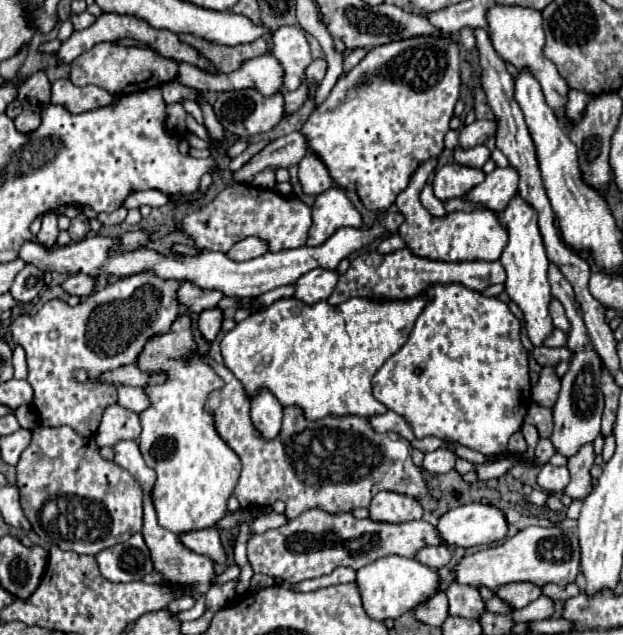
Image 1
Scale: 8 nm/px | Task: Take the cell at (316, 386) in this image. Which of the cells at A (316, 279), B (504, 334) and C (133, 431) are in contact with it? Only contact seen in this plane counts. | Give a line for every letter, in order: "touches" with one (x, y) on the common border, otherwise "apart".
A: touches (306, 302)
B: touches (393, 354)
C: apart

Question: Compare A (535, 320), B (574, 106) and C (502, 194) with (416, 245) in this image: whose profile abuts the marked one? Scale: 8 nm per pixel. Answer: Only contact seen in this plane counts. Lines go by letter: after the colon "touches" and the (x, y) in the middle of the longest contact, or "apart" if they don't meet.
A: touches (505, 234)
B: apart
C: touches (491, 209)

